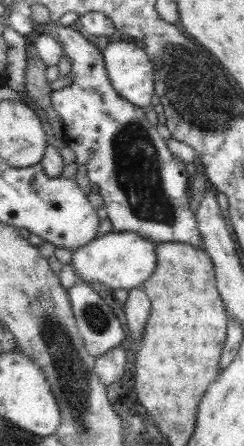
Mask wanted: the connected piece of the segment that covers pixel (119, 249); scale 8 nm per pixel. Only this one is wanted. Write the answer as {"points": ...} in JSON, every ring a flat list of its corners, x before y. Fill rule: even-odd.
{"points":[[111,231,98,235,93,242,74,251,71,255,72,264,79,275,80,282,97,282,111,289,123,288,130,291,141,288,153,275,157,267,156,246,157,243,147,240,136,232]]}

